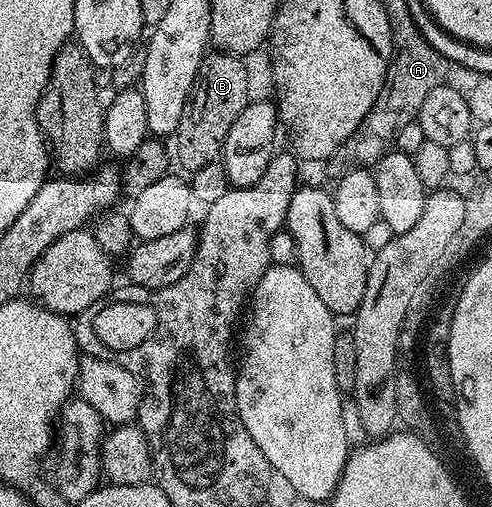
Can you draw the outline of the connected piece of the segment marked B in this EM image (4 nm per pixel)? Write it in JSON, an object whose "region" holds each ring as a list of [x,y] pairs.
{"region":[[[211,50],[201,62],[191,98],[173,137],[173,156],[177,164],[184,168],[184,173],[201,170],[201,166],[214,164],[222,157],[225,138],[229,138],[233,122],[237,122],[241,110],[245,110],[249,103],[247,68],[239,60],[242,59],[238,55]]]}

